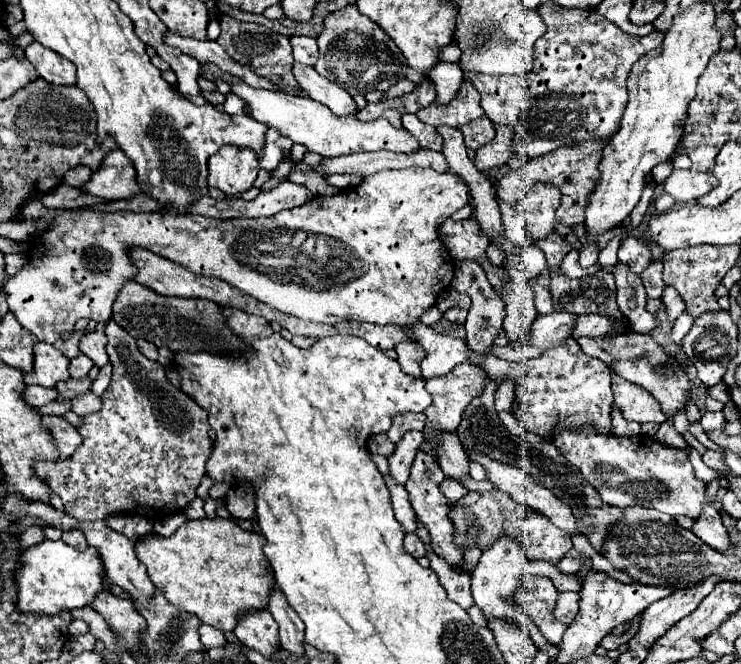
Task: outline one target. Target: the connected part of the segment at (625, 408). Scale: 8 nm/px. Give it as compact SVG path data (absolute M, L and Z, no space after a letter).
M617 373L613 377L613 397L615 397L615 407L623 413L627 421L653 421L653 423L663 423L665 415L659 407L659 401L655 401L643 387L633 385L631 381L619 377Z

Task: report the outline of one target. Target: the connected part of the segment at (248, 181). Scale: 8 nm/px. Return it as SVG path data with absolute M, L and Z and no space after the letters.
M223 145L209 159L209 187L217 187L229 197L253 187L257 173L257 153L247 147Z

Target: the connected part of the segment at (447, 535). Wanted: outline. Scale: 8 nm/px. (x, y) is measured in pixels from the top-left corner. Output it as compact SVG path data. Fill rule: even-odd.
M417 451L415 455L415 461L413 461L413 467L411 467L411 475L405 483L405 489L409 493L409 503L417 515L417 521L423 523L431 535L431 547L437 555L441 555L449 565L453 567L459 567L461 559L463 559L463 551L457 549L453 545L453 525L449 521L449 501L445 499L445 495L439 491L439 483L445 479L439 463L435 463L435 457L431 453L425 453L425 451Z

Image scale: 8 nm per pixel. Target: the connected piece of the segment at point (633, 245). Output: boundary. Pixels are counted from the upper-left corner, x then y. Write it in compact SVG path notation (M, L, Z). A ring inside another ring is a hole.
M629 235L619 247L619 261L627 265L631 273L641 275L651 263L651 251L643 239L635 239L633 235Z

